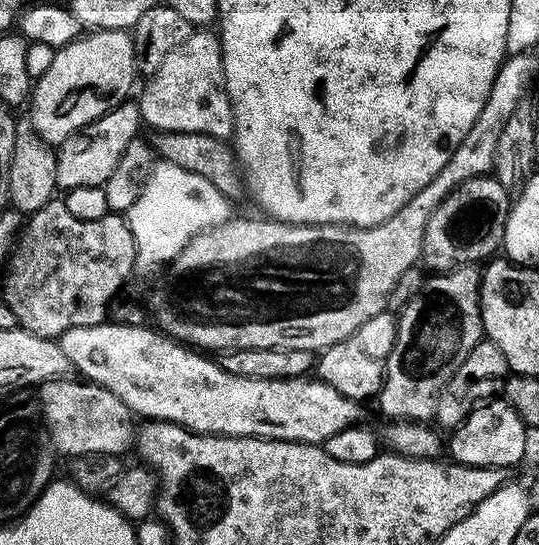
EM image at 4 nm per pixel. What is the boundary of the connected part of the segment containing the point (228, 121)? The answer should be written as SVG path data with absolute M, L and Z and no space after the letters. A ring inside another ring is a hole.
M195 30L166 61L146 86L138 106L142 121L154 131L205 133L228 139L234 128L233 104L226 90L220 37L211 30Z

